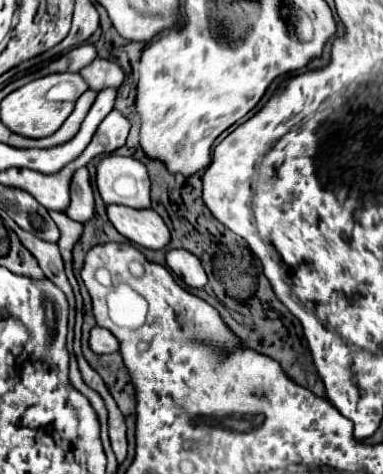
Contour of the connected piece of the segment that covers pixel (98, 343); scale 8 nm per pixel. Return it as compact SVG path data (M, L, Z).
M95 326L91 330L89 346L95 354L115 354L115 352L119 352L119 342L115 340L115 336L101 326Z

